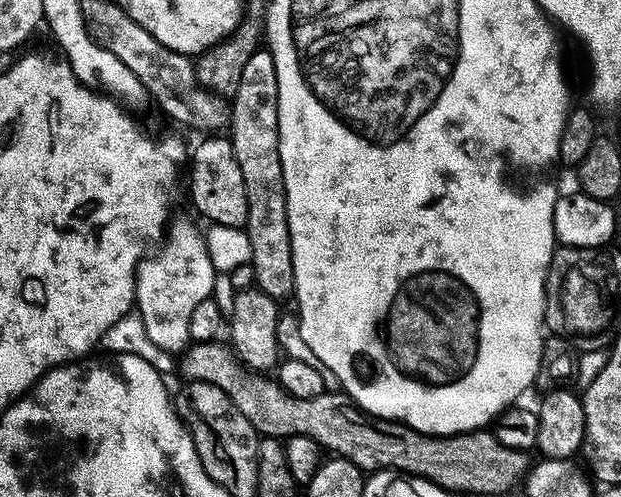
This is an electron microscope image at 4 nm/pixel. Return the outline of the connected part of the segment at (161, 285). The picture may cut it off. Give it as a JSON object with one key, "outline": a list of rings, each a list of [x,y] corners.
{"outline":[[[174,222],[168,230],[165,251],[159,255],[146,258],[137,269],[136,314],[141,316],[143,325],[147,325],[147,337],[159,345],[159,349],[170,353],[181,353],[190,346],[189,330],[191,329],[191,313],[204,299],[214,294],[213,286],[219,279],[218,271],[211,265],[211,257],[207,253],[204,234],[196,231],[189,223]]]}

